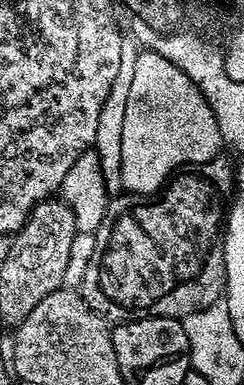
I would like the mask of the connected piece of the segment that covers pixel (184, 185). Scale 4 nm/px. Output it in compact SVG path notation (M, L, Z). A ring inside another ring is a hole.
M180 169L164 184L160 190L156 190L152 194L145 194L143 197L137 198L137 203L133 196L128 193L120 193L111 200L114 205L116 215L104 215L102 225L96 232L96 240L94 241L94 257L90 257L90 265L86 265L86 277L80 282L78 291L84 296L84 299L90 305L90 309L95 311L97 315L108 321L116 323L126 323L134 319L179 319L184 318L184 305L200 305L200 311L206 309L210 305L221 302L222 296L226 291L228 278L226 277L226 261L224 260L224 233L226 223L223 218L216 219L216 211L223 212L226 207L226 199L220 196L220 187L216 184L216 179L212 175L195 175L197 173L192 169ZM208 285L216 285L216 292L210 293L208 297Z

